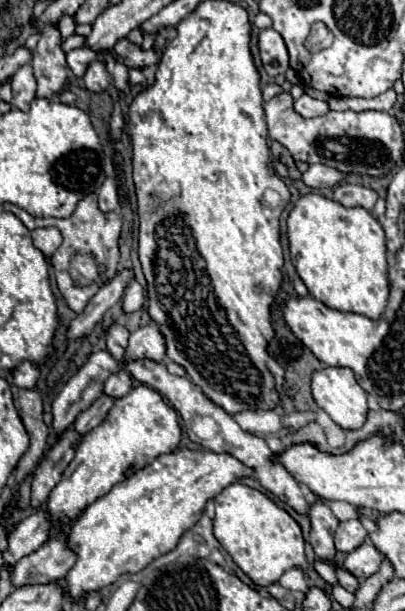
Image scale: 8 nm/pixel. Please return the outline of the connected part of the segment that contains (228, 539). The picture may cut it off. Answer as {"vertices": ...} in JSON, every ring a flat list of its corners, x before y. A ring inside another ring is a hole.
{"vertices":[[239,481,231,483,215,497,213,533,233,561,261,587,277,583,287,569,309,567,303,549,303,533,297,521,285,509,275,505,265,493]]}

